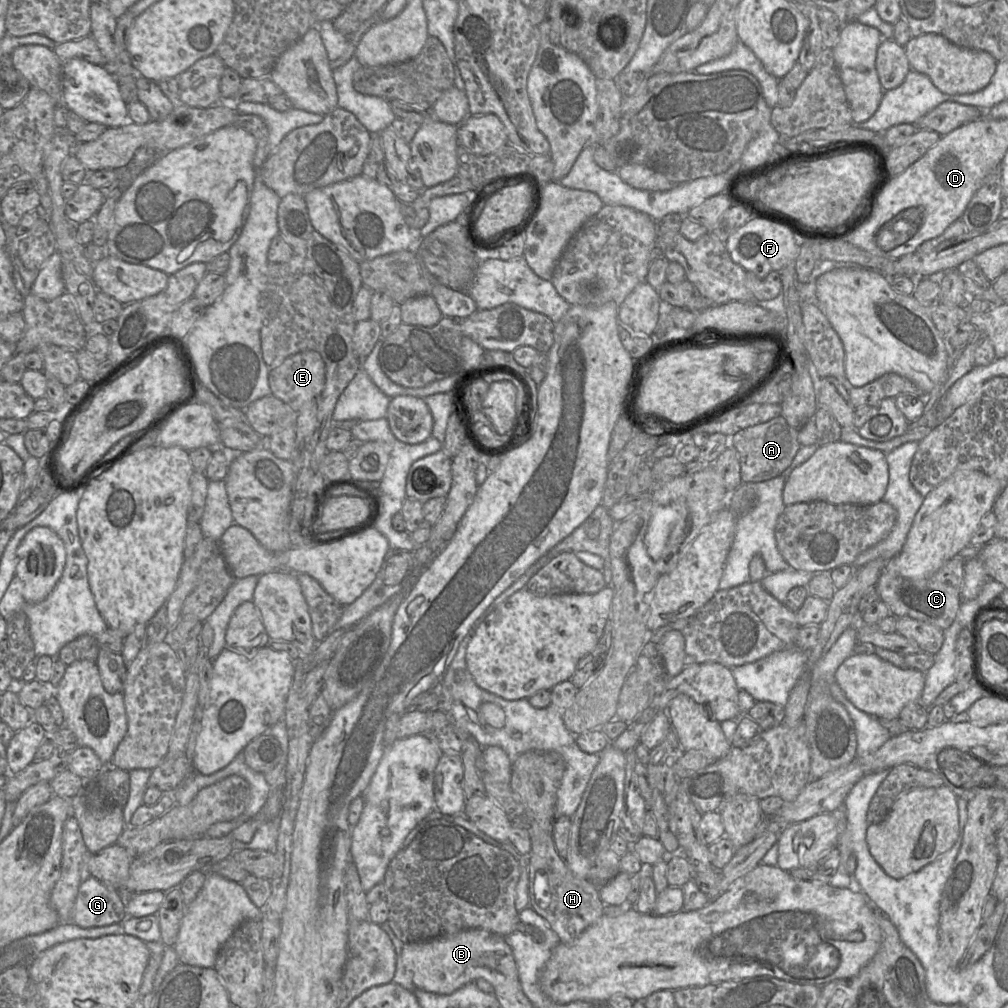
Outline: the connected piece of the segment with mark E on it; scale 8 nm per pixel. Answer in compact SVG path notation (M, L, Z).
M315 350L297 352L285 358L279 366L271 368L268 380L272 394L298 412L308 401L316 400L323 391L326 382L325 362Z

